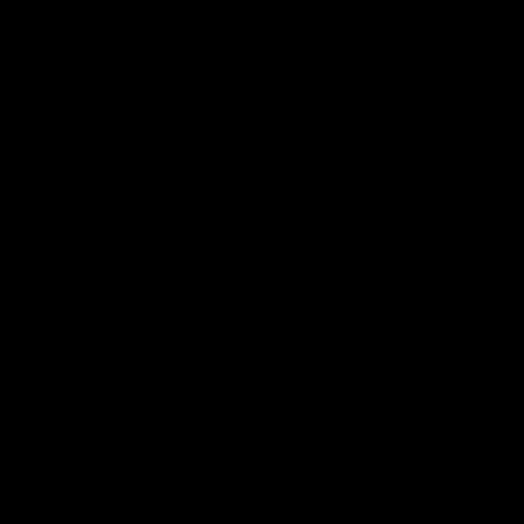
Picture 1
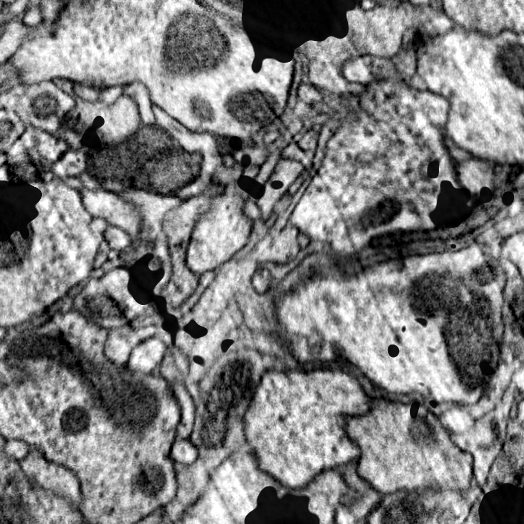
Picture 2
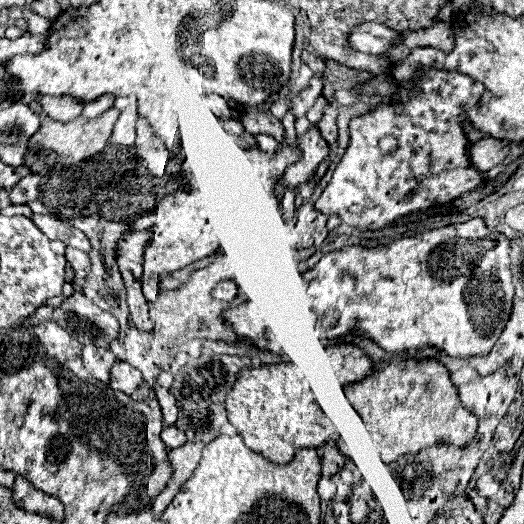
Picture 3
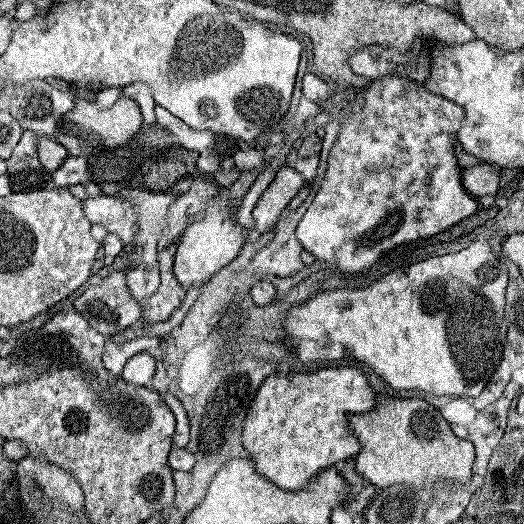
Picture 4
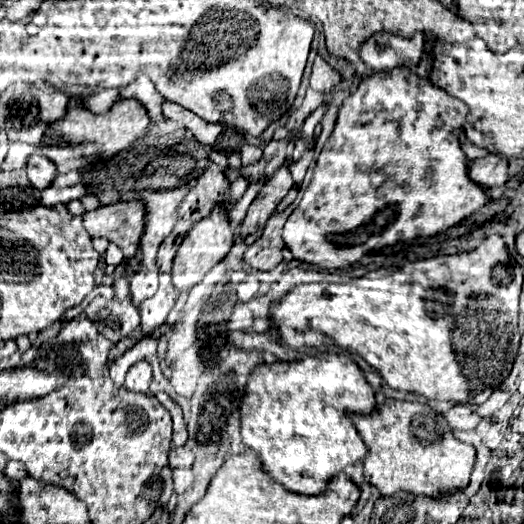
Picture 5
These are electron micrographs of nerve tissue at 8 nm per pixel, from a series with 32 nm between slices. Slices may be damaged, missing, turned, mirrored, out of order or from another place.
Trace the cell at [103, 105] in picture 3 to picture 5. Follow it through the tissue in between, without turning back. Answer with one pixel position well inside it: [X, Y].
[101, 102]

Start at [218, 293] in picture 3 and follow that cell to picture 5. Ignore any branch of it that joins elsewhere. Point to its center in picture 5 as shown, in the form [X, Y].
[250, 286]

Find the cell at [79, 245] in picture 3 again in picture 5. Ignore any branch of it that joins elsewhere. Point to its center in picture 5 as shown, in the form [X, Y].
[122, 223]

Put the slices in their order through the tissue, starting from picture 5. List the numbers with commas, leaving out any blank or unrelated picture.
5, 4, 2, 3

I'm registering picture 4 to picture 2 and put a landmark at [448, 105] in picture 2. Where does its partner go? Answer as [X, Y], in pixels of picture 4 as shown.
[461, 113]

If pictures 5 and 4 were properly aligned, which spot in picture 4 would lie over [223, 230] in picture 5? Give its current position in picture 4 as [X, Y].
[226, 234]

